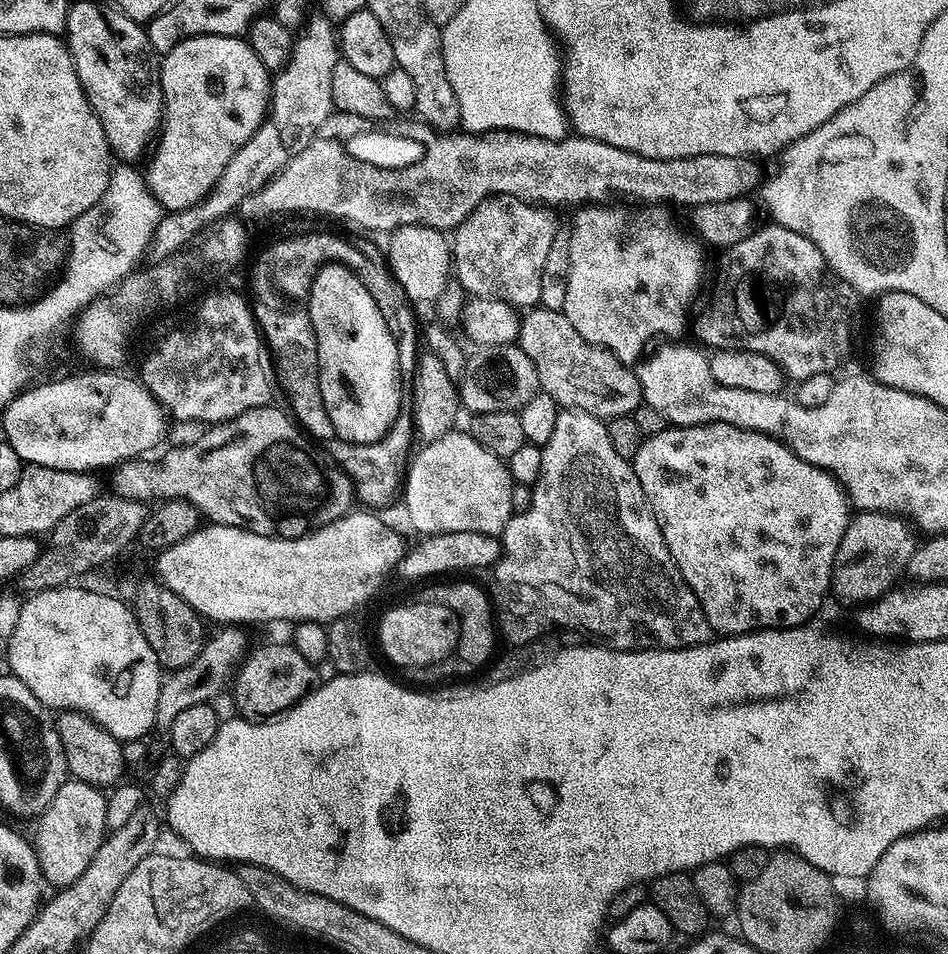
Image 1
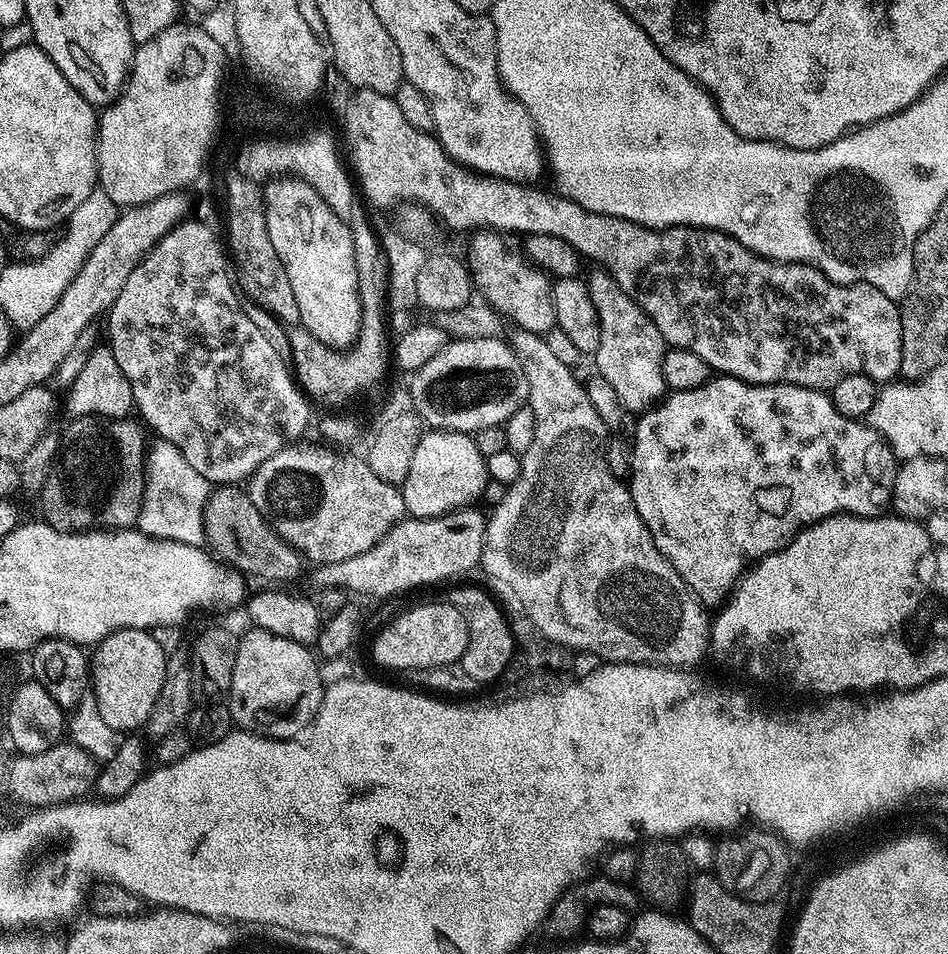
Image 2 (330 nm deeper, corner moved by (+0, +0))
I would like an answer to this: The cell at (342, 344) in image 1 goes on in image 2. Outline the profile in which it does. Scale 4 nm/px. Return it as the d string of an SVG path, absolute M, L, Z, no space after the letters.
M295 178L269 179L262 188L265 202L266 227L269 230L270 242L274 242L274 250L278 250L278 258L282 258L282 266L286 266L286 278L290 278L290 287L294 290L294 298L298 302L300 324L304 326L314 338L322 342L329 349L348 350L356 341L360 328L360 300L358 288L358 271L355 270L354 242L352 232L344 220L324 204L322 198L306 182Z

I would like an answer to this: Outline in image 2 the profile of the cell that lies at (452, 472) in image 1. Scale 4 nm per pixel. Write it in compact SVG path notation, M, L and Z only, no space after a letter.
M428 430L420 437L410 474L404 479L402 491L407 515L412 518L443 516L467 509L481 499L488 482L486 458L478 450L475 439L466 432Z

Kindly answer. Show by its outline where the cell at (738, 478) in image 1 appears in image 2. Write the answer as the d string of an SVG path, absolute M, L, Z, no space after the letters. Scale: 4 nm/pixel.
M723 374L717 375L715 378L709 379L707 384L698 386L694 390L682 390L681 392L672 392L665 395L663 399L659 401L658 406L653 406L643 413L635 421L634 424L634 437L631 441L632 445L632 475L630 477L630 491L632 494L632 501L634 506L638 510L638 514L642 518L642 522L646 522L646 526L650 530L650 534L654 538L654 546L658 546L658 550L665 556L670 562L670 566L674 566L674 570L678 570L678 574L686 582L686 586L696 595L697 600L705 606L720 606L727 601L730 593L735 589L738 581L741 579L742 573L745 571L746 563L744 559L747 558L748 552L760 552L756 554L767 554L769 552L779 552L781 548L785 548L789 542L791 542L798 533L804 528L807 528L810 524L817 524L818 521L826 519L826 517L833 514L844 514L849 510L854 509L857 516L879 516L891 505L892 491L894 490L894 478L896 477L896 470L898 467L898 461L896 455L892 452L892 447L885 442L883 436L879 432L876 432L872 428L868 427L867 423L860 420L851 420L846 418L842 414L838 414L838 410L834 410L832 405L831 395L825 394L823 391L814 388L799 388L793 384L748 384L744 380L735 380L732 376L725 376Z

